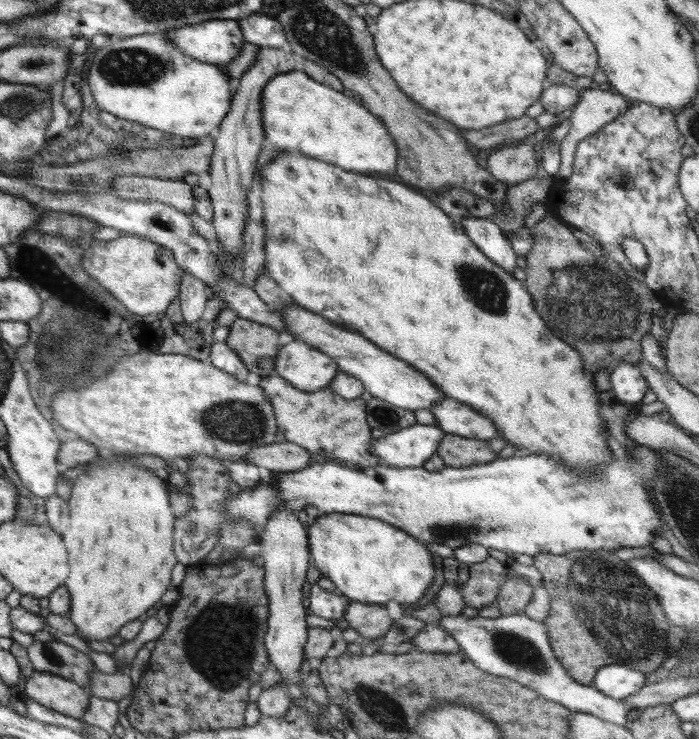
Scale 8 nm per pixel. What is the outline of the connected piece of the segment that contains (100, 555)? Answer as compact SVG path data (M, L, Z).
M102 452L100 456L94 458L84 474L82 474L71 486L71 498L67 500L70 514L70 525L66 532L64 532L63 538L65 546L68 550L68 562L70 566L69 579L65 582L68 593L70 594L70 622L78 628L80 637L90 638L91 640L107 640L112 636L118 635L118 630L126 624L126 622L138 619L138 616L144 614L148 608L154 607L158 602L161 602L162 595L166 592L171 584L172 568L177 563L177 558L174 556L173 546L173 533L175 530L176 518L173 516L171 510L171 503L169 500L169 494L167 486L164 480L160 479L153 470L144 469L142 466L132 466L132 464L122 464L122 462L116 462L116 458L120 460L128 460L132 456L128 454L116 454L111 452Z

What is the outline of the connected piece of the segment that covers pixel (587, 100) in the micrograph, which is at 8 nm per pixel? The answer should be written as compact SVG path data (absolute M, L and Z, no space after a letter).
M599 88L582 91L579 102L573 106L570 129L560 142L560 168L556 179L572 174L576 146L580 140L600 131L601 128L621 116L628 108L624 96Z

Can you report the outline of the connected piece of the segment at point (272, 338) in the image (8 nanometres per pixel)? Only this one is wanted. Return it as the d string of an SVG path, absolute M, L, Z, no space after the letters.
M238 317L224 341L242 359L249 372L258 376L274 373L274 362L284 338L269 326Z

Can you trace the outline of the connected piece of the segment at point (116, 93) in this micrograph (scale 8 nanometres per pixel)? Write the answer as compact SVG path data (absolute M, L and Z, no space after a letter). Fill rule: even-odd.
M162 33L138 34L121 41L113 40L102 49L97 49L88 84L96 105L101 110L188 141L200 141L219 126L231 110L235 92L235 89L230 87L230 77L221 66L200 62L182 53L174 43L166 40Z

